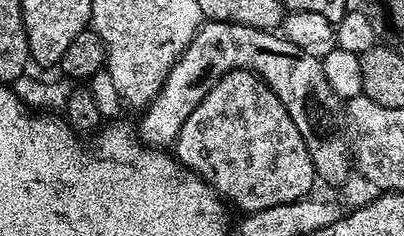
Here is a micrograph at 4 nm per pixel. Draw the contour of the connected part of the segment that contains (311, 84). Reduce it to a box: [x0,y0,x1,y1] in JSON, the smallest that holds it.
[139,21,351,183]

